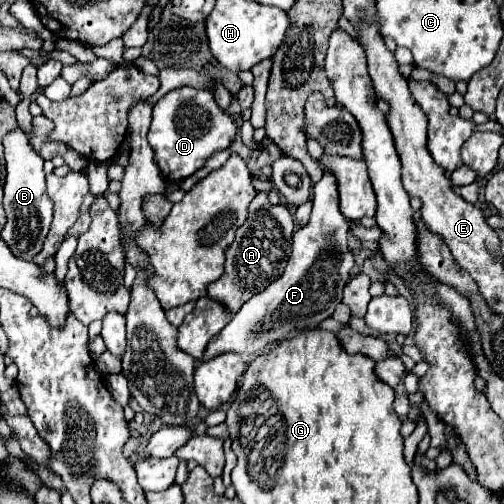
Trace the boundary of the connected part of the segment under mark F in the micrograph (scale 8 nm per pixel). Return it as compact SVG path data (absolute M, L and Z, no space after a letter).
M324 173L324 177L314 185L310 221L294 233L292 255L282 277L242 305L232 321L210 339L200 361L208 361L222 353L260 353L266 345L314 329L332 317L336 305L342 301L342 291L350 281L350 271L354 267L354 255L348 249L348 221L340 213L336 181L338 179L332 173Z

